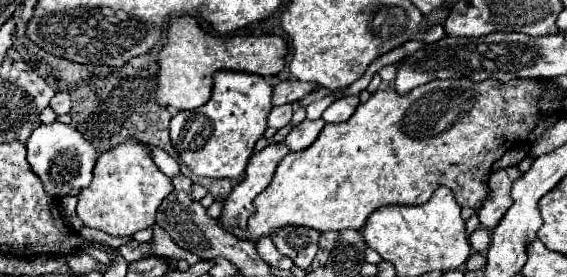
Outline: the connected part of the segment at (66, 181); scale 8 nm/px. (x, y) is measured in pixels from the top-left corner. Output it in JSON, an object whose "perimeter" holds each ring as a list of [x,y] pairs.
{"perimeter":[[[55,120],[51,124],[41,124],[37,130],[31,132],[27,140],[27,162],[41,178],[45,190],[55,198],[63,198],[71,190],[89,186],[91,172],[97,162],[97,150],[77,128]]]}

